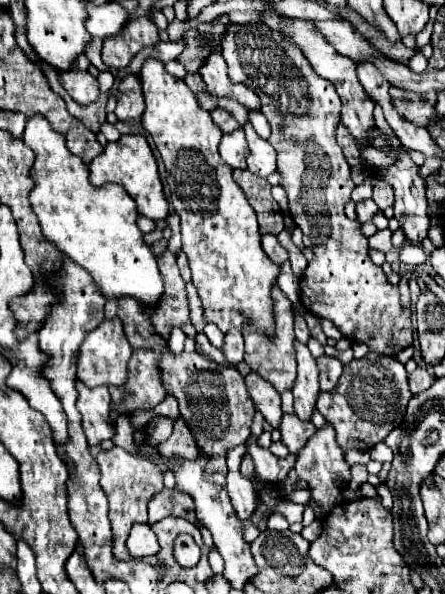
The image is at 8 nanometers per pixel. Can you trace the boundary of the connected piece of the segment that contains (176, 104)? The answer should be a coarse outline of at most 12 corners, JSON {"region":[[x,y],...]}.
{"region":[[154,58],[118,90],[142,116],[204,322],[274,334],[256,214],[222,132]]}

